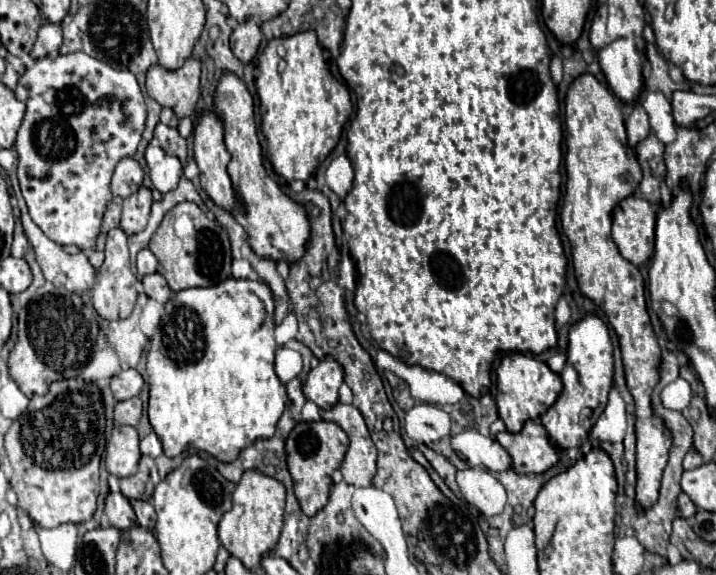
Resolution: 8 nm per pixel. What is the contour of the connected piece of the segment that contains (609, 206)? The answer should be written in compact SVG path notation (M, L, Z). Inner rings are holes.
M580 75L576 77L566 93L566 107L564 107L564 119L566 119L566 157L564 157L564 167L566 167L566 195L562 203L562 229L568 235L572 243L572 257L574 257L574 269L576 269L576 279L580 285L580 291L590 297L608 317L610 325L620 337L620 349L622 349L622 359L624 359L624 369L626 369L626 381L630 387L630 393L636 401L636 473L638 473L638 485L636 485L636 503L640 507L650 507L658 499L658 489L660 489L660 479L662 471L668 461L668 451L670 451L670 431L664 427L662 419L654 417L652 407L650 407L650 393L652 387L658 383L658 365L660 365L660 347L656 343L656 335L650 325L650 317L646 311L646 295L644 295L644 279L638 271L636 265L626 261L620 253L616 243L610 237L610 227L612 227L612 215L624 197L632 195L636 187L642 181L642 169L638 165L634 149L628 147L626 141L626 127L624 127L624 113L622 105L618 99L608 91L604 81L598 81L596 75Z

